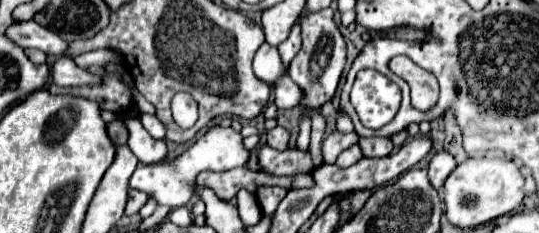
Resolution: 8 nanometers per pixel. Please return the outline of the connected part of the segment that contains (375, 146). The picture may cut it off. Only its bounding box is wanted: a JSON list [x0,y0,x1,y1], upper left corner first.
[360,137,394,157]

